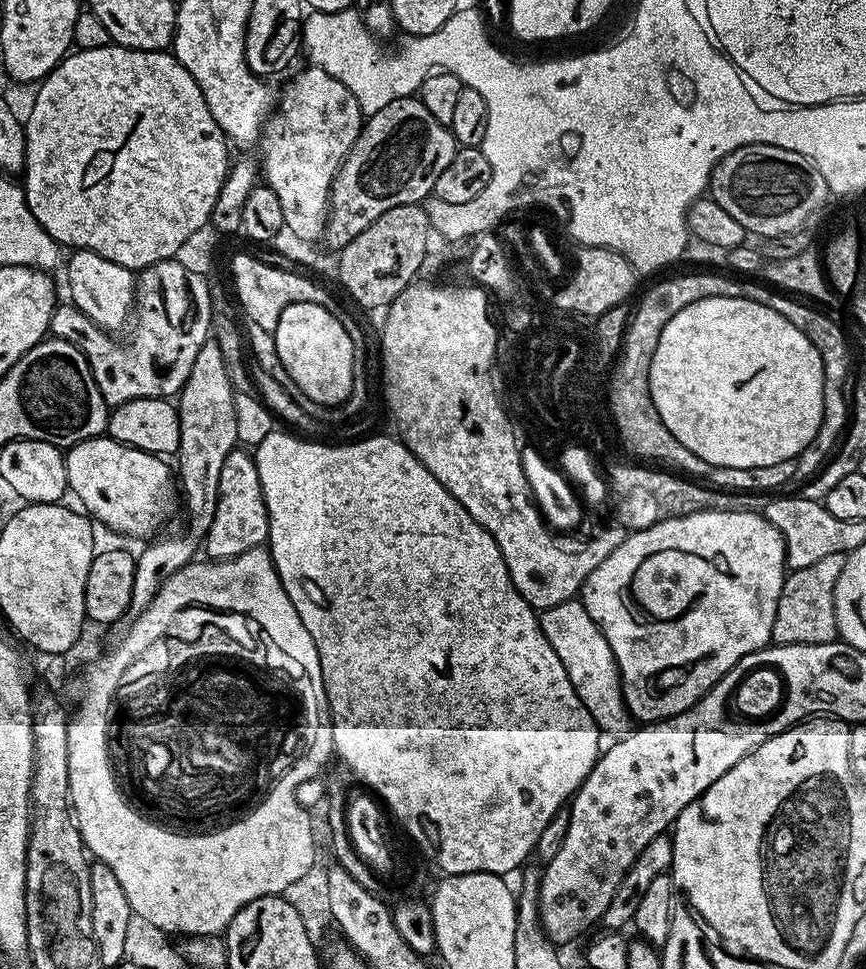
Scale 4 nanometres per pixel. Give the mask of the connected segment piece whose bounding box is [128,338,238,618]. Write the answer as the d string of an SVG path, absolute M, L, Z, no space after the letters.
M209 338L202 346L202 350L198 350L198 358L194 362L194 370L178 393L178 411L180 414L180 451L178 453L180 472L178 468L178 480L182 485L183 507L184 504L188 507L188 525L181 532L174 533L173 536L161 535L159 538L153 539L147 545L149 548L144 553L139 553L136 556L134 594L128 607L129 617L139 618L143 616L147 612L148 607L152 605L152 600L159 594L161 586L179 568L185 568L186 565L193 563L195 556L192 555L195 554L196 548L198 552L198 545L207 536L210 526L214 522L216 495L218 494L218 474L222 474L222 462L226 462L226 458L238 444L236 439L236 397L237 393L232 386L232 376L228 372L224 355L220 349L220 340Z

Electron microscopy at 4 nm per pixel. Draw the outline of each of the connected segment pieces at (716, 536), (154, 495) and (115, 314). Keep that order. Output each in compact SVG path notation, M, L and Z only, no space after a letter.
M733 510L733 511L703 511L690 513L688 516L670 517L668 520L658 521L656 524L650 525L646 529L638 529L629 531L625 535L624 540L616 547L613 552L606 554L606 558L602 558L602 562L596 569L588 575L582 589L582 603L586 606L586 610L590 614L590 618L594 618L594 622L600 625L602 634L606 634L606 642L610 646L610 650L616 659L616 668L620 672L620 692L624 696L624 706L628 710L629 717L636 722L655 722L657 720L667 720L670 716L676 716L679 712L684 712L691 706L708 695L708 691L716 685L727 672L733 671L745 658L751 657L753 654L759 653L760 649L769 647L772 638L772 627L774 626L774 614L778 610L778 598L784 589L786 579L786 561L784 559L784 539L782 534L775 528L767 518L759 511L755 510Z
M105 434L67 449L66 459L71 495L80 499L79 507L97 525L105 524L112 532L147 541L161 531L159 528L167 522L176 504L178 508L178 484L173 469L171 472L164 461L167 459L155 452L119 444Z
M76 250L67 257L68 288L72 291L71 303L88 319L94 321L101 330L120 328L129 323L134 312L136 298L136 276L133 269L118 266L118 262L110 262L96 252Z

